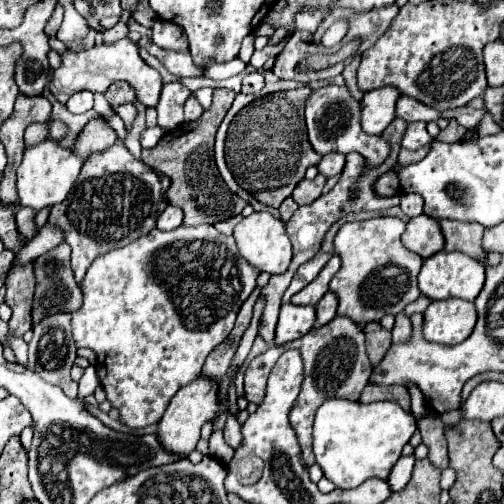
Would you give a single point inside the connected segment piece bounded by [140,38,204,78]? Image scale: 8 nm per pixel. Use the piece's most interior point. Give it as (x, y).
(180, 64)

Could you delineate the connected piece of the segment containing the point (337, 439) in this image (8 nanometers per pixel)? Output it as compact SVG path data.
M344 398L326 400L314 420L314 454L326 476L318 482L320 492L332 492L336 486L356 488L368 478L386 480L414 432L416 422L412 414L394 402L360 404Z

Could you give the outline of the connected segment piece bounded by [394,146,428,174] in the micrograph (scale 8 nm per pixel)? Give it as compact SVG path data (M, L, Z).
M428 146L426 148L420 148L420 150L414 150L414 152L410 152L410 150L400 150L400 156L398 156L398 164L396 164L396 174L398 174L398 168L404 164L414 164L414 162L420 162L424 156L426 156L426 152L428 152Z

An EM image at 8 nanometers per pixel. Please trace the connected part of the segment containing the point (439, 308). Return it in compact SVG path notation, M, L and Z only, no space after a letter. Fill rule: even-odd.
M446 298L432 302L424 312L424 338L438 344L464 342L476 326L474 302Z

